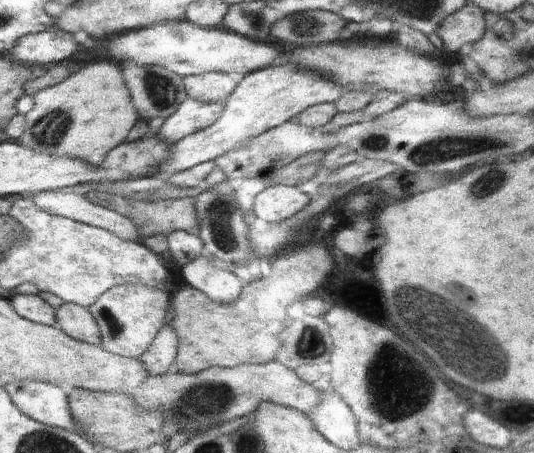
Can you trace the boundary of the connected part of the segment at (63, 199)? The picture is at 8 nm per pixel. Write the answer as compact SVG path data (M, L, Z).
M72 190L39 191L28 196L34 205L53 215L109 230L122 240L140 241L137 226L115 210L94 204Z

